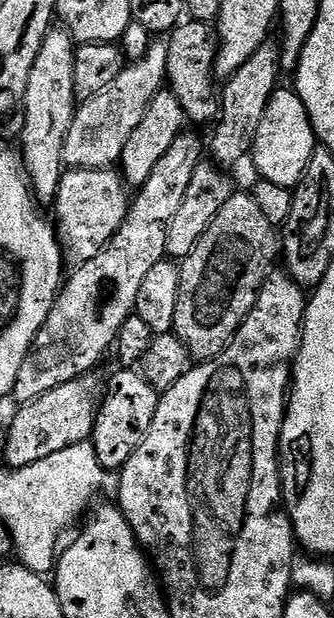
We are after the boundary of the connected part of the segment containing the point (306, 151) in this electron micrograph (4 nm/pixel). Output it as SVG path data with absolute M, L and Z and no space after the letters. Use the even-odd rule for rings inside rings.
M277 89L270 97L270 105L266 105L262 125L258 125L258 137L254 137L250 162L256 166L257 176L270 181L270 185L295 189L302 181L306 165L310 165L317 146L318 140L302 97L292 89Z

